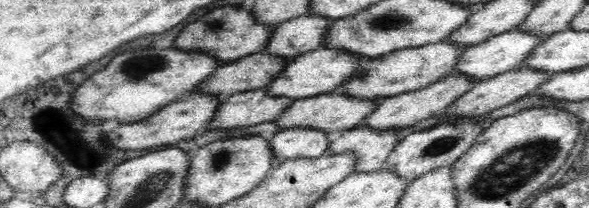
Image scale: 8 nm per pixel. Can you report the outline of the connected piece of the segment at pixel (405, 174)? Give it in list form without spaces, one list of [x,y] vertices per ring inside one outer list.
[[[468,117],[436,124],[427,130],[413,132],[394,146],[389,157],[386,158],[384,168],[393,171],[400,179],[410,182],[412,179],[418,179],[426,173],[434,171],[434,169],[448,167],[471,148],[477,137],[492,121],[494,119],[477,121],[477,118]]]

